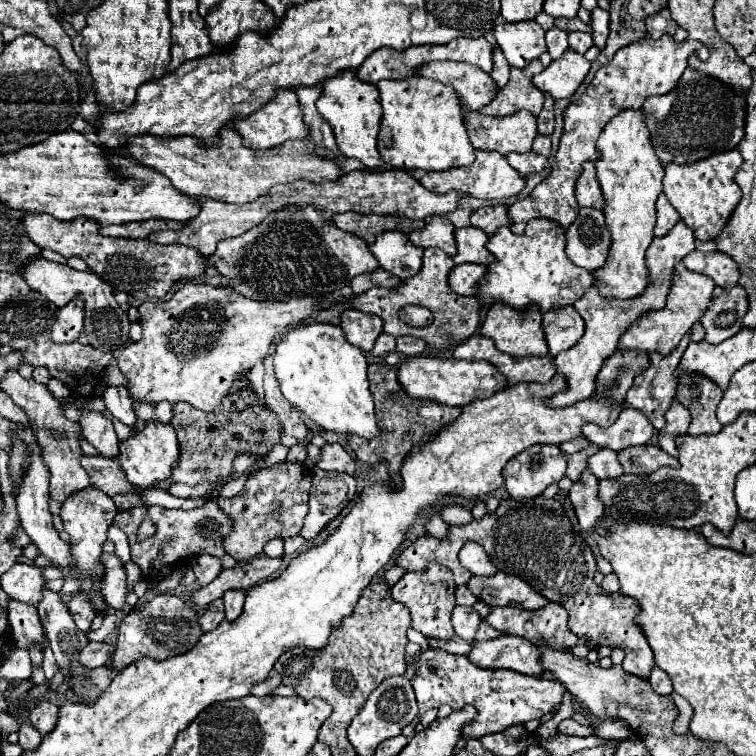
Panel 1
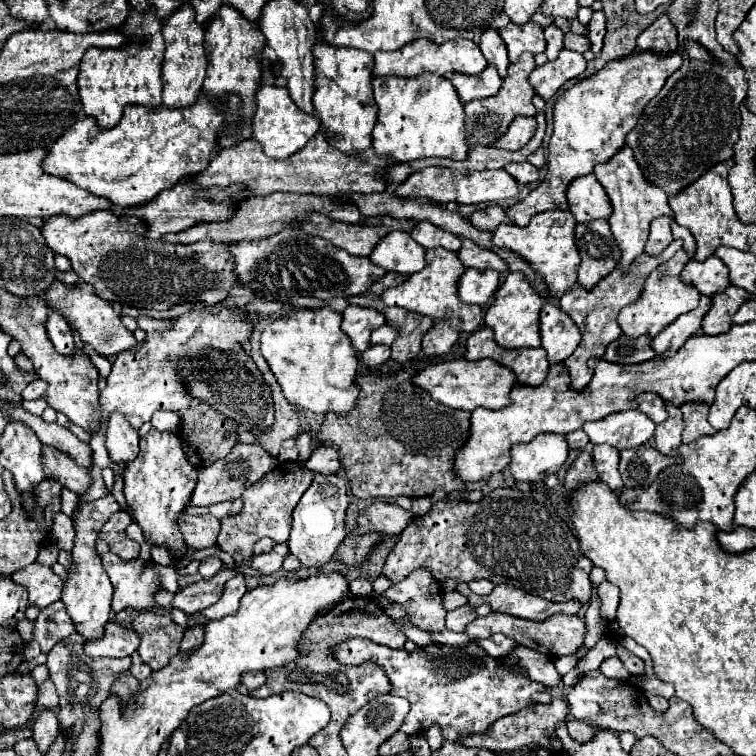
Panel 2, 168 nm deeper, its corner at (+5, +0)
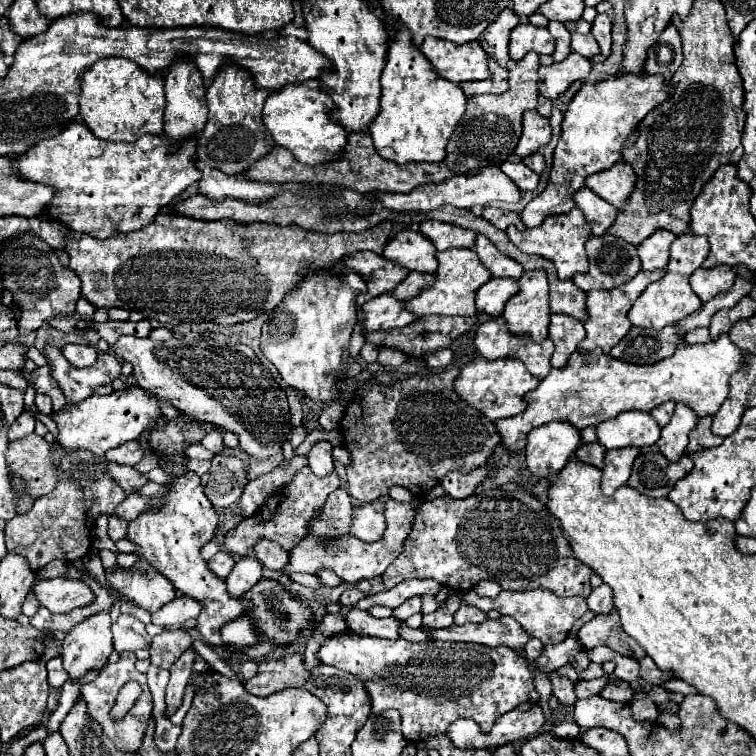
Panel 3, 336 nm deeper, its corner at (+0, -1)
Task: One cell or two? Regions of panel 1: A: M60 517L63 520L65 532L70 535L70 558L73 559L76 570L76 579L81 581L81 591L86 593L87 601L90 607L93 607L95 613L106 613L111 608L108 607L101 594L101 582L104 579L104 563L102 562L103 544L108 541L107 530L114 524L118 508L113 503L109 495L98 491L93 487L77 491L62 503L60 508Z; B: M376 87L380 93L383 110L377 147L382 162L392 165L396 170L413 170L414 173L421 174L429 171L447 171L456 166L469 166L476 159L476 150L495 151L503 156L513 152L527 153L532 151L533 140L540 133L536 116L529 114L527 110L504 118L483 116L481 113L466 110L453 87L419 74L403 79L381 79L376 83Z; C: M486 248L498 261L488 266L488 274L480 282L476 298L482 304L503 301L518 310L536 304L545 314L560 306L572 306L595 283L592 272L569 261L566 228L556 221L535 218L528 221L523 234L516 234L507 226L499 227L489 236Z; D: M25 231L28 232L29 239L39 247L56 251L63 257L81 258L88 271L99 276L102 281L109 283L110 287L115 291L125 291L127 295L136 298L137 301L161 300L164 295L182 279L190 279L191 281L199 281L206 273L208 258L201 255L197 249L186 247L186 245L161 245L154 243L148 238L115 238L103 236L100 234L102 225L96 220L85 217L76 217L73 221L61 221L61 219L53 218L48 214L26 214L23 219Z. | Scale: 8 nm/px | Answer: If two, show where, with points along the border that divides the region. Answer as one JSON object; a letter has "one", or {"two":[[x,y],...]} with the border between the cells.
{"A":"one","B":{"two":[[465,109],[463,117],[468,138],[475,150]]},"C":"one","D":"one"}

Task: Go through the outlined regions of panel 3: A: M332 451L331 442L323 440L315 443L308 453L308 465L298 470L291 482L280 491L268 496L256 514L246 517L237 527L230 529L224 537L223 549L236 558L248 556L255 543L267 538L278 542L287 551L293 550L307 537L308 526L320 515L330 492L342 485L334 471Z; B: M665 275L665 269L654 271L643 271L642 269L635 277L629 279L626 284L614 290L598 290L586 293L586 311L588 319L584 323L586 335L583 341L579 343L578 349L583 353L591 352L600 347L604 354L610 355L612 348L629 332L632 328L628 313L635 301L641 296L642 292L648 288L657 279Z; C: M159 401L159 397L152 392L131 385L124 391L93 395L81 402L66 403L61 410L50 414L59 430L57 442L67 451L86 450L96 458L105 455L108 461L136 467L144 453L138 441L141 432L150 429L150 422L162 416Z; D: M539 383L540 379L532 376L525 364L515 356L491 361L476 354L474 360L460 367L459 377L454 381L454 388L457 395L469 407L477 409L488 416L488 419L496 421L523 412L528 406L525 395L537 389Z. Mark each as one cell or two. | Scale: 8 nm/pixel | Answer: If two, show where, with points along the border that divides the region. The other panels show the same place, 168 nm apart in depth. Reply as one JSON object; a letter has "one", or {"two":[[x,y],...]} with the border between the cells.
{"A":{"two":[[308,465],[314,473],[321,476],[333,471]]},"B":"one","C":{"two":[[137,440],[125,441],[109,449],[105,454]]},"D":"one"}

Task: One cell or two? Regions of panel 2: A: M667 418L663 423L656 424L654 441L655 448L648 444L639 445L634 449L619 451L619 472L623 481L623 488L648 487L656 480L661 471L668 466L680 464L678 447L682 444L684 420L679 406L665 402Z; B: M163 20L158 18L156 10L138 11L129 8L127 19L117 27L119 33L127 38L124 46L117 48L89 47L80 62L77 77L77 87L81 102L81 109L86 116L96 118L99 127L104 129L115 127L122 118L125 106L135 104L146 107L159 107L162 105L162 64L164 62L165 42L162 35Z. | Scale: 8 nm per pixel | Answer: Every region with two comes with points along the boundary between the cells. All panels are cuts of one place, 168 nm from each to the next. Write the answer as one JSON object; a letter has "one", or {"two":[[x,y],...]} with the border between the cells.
{"A":{"two":[[655,448],[662,454],[678,456]]},"B":"one"}

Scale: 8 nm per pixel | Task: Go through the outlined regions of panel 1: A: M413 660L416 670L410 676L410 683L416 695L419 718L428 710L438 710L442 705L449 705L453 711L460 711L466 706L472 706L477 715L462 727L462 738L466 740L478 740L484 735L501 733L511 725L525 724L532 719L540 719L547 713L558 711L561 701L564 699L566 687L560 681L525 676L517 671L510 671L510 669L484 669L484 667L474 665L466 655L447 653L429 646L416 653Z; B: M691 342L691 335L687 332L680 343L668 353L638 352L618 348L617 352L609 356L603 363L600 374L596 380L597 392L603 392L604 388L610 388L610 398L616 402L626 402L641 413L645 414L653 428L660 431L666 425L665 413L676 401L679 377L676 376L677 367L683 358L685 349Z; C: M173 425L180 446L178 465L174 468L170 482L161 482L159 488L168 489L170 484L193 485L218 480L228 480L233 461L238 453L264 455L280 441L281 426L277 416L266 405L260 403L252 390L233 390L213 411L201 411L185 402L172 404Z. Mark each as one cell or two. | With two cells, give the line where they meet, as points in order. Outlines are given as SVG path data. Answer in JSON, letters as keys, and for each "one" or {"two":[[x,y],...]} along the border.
{"A":"one","B":{"two":[[649,354],[648,366],[634,377],[632,384],[626,391],[624,400]]},"C":"one"}

